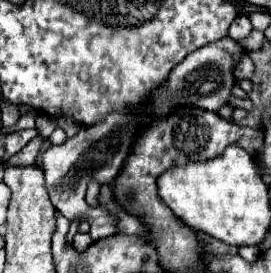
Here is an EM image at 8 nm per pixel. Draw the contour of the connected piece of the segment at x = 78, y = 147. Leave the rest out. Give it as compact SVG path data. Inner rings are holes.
M112 112L106 120L102 120L96 126L80 128L80 132L74 138L68 138L62 146L52 144L42 154L42 170L46 176L46 190L50 194L50 202L58 212L62 212L68 220L88 220L90 222L90 236L92 240L100 240L104 236L110 236L116 232L116 218L108 216L106 210L90 208L84 202L86 186L90 180L98 184L108 184L114 180L114 176L120 172L124 158L128 156L128 146L136 138L136 116L128 112Z

